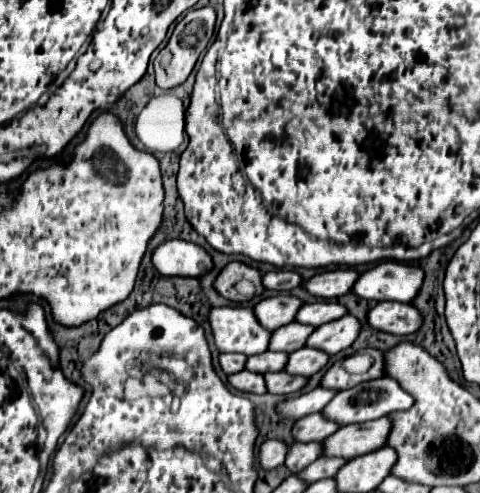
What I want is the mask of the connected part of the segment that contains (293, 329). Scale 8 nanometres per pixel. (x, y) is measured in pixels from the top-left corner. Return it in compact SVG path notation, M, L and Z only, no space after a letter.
M298 322L280 326L272 332L268 348L270 350L280 350L280 352L294 352L294 350L304 346L306 336L310 336L312 330L314 330L314 326L310 328L310 326L304 326L304 324L298 324Z

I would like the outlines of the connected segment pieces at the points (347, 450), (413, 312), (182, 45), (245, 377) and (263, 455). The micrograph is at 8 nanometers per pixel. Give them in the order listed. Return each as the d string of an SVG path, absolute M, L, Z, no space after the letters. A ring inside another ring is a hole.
M388 418L342 426L332 436L322 440L322 456L350 460L350 458L374 452L376 448L384 446L388 430L390 430Z
M378 302L366 314L368 324L376 330L406 336L420 328L422 316L412 304L402 302Z
M206 6L200 10L190 10L174 28L166 48L160 50L160 54L154 60L154 70L156 70L156 84L164 90L176 88L180 84L186 82L186 78L190 76L190 72L194 70L202 50L208 46L212 34L214 34L214 24L216 24L216 12Z
M248 370L230 374L230 376L228 376L228 382L230 382L236 390L240 390L240 392L252 392L252 394L264 394L264 392L266 392L262 374L254 374L254 372L248 372Z
M264 440L260 446L260 468L262 470L272 470L280 464L284 464L284 456L286 456L288 446L282 444L282 440Z

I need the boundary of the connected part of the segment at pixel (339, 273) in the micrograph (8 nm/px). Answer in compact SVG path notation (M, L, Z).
M326 270L304 280L302 288L316 298L338 298L350 292L350 284L354 284L356 278L358 272L354 270Z

